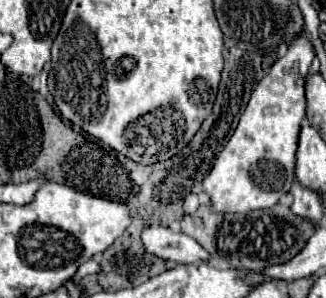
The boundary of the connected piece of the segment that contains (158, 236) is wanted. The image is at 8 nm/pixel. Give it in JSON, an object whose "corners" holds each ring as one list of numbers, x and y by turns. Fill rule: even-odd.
{"corners":[[148,226,142,232,142,242,150,254,156,254,164,260,190,264,210,258,210,254,194,238,184,232,172,232,164,226]]}

